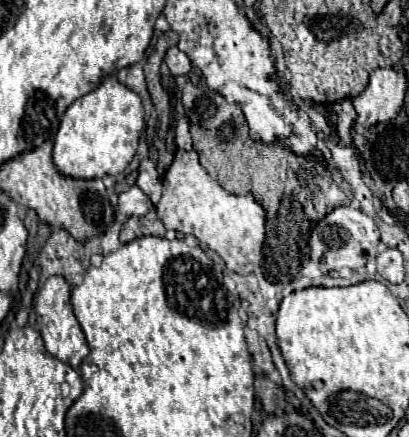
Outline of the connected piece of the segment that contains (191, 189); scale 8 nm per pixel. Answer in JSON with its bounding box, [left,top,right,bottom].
[156,150,266,274]

